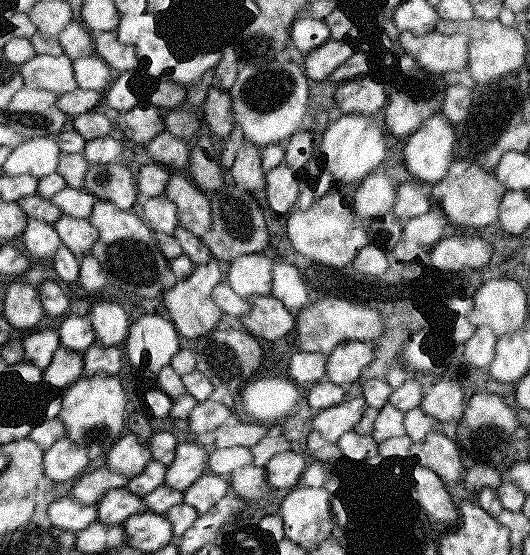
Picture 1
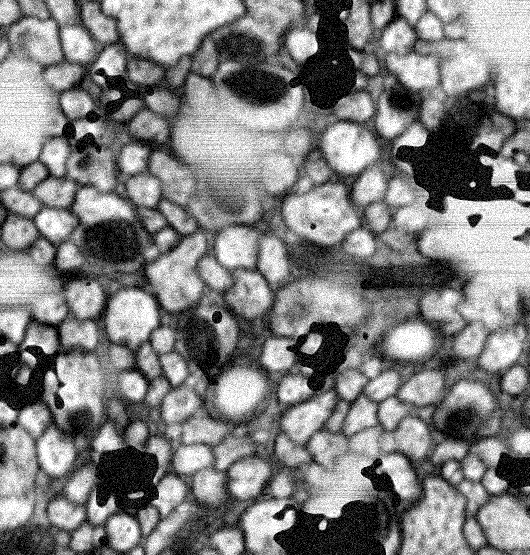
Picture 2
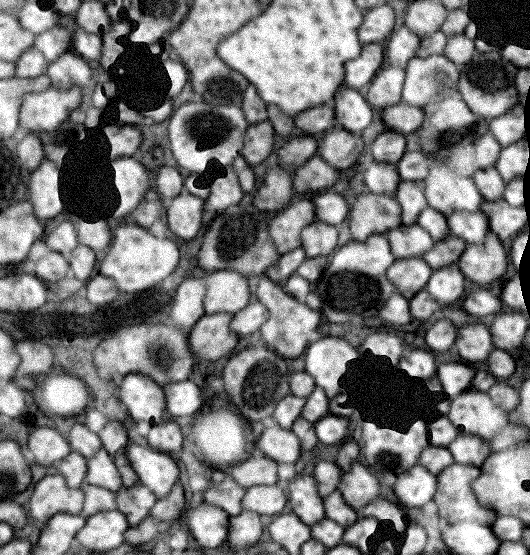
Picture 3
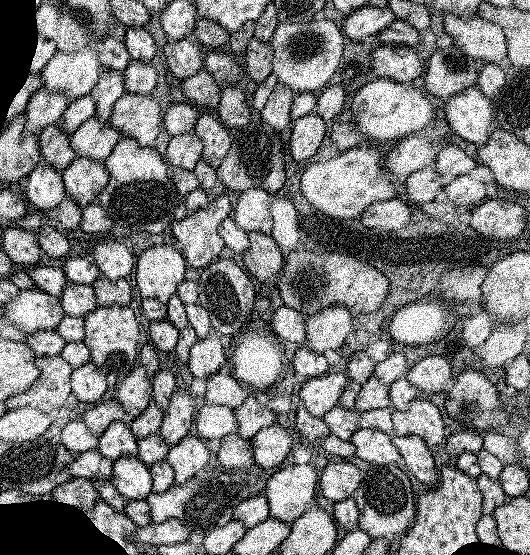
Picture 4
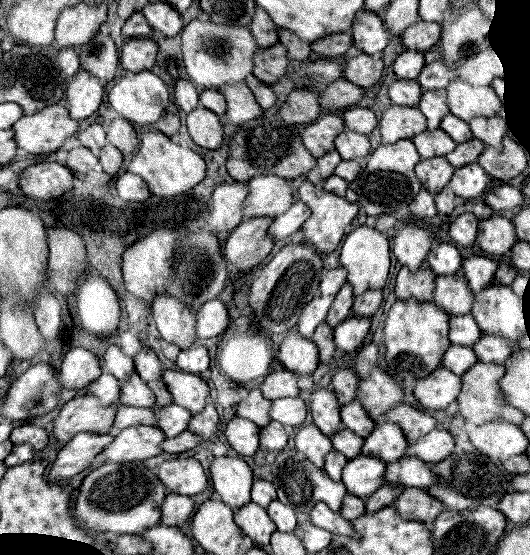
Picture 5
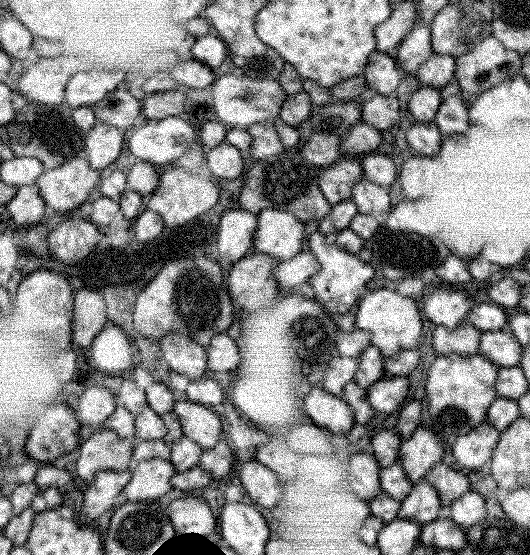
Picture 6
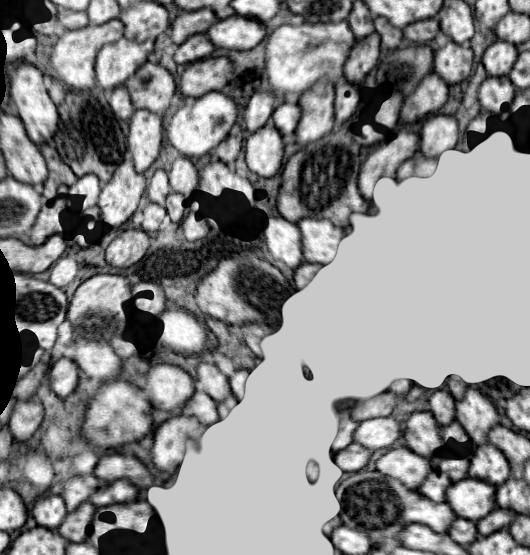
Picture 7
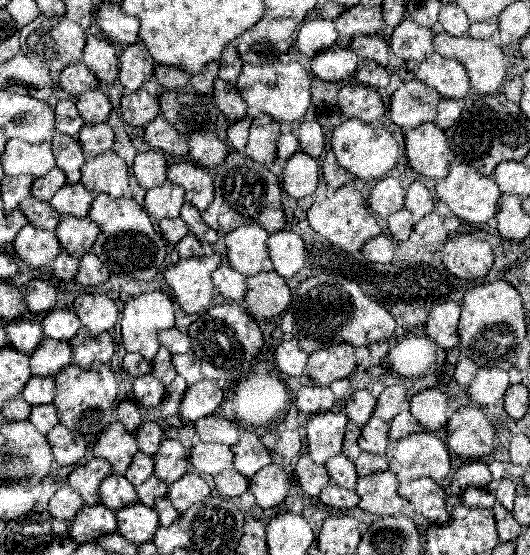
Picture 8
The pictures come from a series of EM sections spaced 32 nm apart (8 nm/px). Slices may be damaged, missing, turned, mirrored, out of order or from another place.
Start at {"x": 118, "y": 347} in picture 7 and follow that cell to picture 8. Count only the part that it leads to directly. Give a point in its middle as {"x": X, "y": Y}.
{"x": 467, "y": 370}

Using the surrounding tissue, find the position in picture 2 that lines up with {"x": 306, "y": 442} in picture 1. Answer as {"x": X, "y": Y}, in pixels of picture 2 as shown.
{"x": 274, "y": 445}

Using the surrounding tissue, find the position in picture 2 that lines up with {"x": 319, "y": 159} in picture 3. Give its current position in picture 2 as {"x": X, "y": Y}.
{"x": 142, "y": 110}

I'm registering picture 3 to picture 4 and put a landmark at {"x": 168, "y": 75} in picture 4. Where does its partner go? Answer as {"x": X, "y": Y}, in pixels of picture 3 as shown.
{"x": 355, "y": 169}

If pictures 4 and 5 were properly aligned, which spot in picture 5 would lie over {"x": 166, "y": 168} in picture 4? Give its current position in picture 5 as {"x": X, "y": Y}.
{"x": 368, "y": 159}

